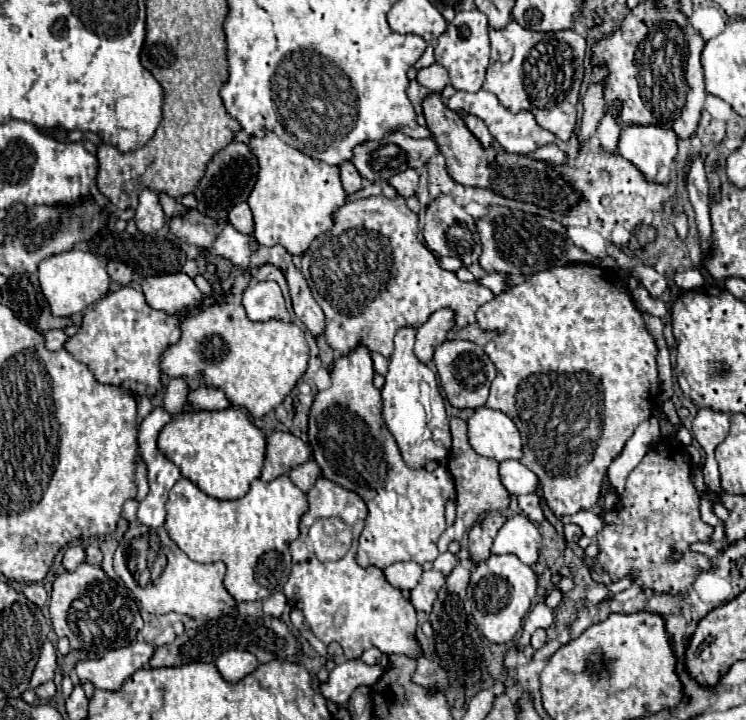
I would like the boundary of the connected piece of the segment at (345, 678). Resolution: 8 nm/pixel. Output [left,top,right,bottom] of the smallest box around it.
[320,661,382,703]

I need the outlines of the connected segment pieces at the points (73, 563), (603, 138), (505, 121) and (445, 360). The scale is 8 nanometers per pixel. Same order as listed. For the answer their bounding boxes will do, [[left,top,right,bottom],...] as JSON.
[[62,545,86,571],[598,103,620,151],[447,89,554,155],[434,339,496,409]]

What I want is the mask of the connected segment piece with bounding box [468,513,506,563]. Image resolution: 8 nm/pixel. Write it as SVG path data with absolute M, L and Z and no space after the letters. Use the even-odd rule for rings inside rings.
M488 513L482 521L478 521L472 529L470 529L470 557L480 563L486 561L490 557L490 543L496 537L498 529L504 525L506 517L502 513Z

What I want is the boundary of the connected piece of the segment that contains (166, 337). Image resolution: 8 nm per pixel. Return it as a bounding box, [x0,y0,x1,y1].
[64,285,190,399]

